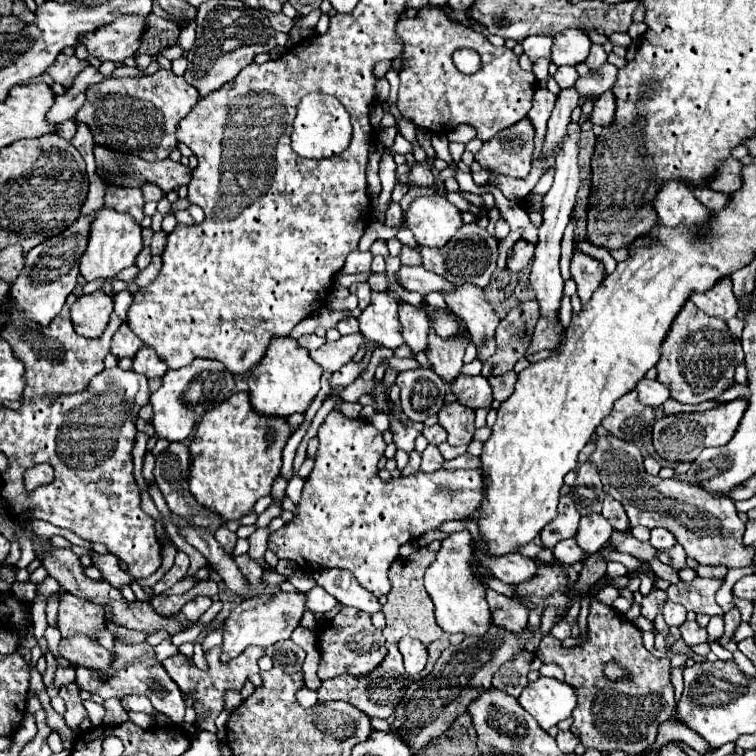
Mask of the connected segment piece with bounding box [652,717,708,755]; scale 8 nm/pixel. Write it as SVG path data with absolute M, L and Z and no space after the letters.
M674 717L668 719L668 721L664 721L664 723L660 725L658 739L656 739L656 743L652 745L652 749L658 749L660 745L664 745L664 743L668 743L668 741L674 741L674 739L684 741L686 745L690 745L692 749L696 749L700 755L706 755L706 753L708 753L708 743L704 743L704 739L702 739L700 735L692 733L686 725L674 723Z

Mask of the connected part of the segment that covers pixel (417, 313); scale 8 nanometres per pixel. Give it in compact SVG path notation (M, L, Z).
M400 301L398 303L398 317L400 317L400 323L404 327L404 341L406 345L418 353L418 351L424 351L426 345L428 345L428 317L424 315L424 311L420 311L420 307L414 307L406 301Z

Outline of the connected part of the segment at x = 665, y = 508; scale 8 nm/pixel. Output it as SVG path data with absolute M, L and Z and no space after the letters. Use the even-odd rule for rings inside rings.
M594 435L592 441L596 449L588 457L588 461L598 467L604 491L624 505L632 527L666 527L686 549L688 557L696 559L700 565L744 567L752 563L754 549L742 545L744 523L738 519L738 511L728 497L710 495L686 481L646 475L640 459L640 449L628 441L612 435Z

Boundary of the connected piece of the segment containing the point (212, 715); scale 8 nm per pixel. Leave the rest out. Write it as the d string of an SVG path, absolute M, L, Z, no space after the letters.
M214 647L204 653L208 669L198 669L196 663L188 661L188 657L182 653L168 657L166 661L162 661L162 665L164 665L166 673L170 675L170 679L182 689L182 693L192 699L192 707L196 711L196 725L200 725L200 729L216 733L214 719L224 711L224 695L228 691L240 691L244 687L244 683L248 681L248 677L252 673L258 673L258 659L262 655L264 655L264 649L246 647L236 659L224 663L224 661L220 661L220 647Z

